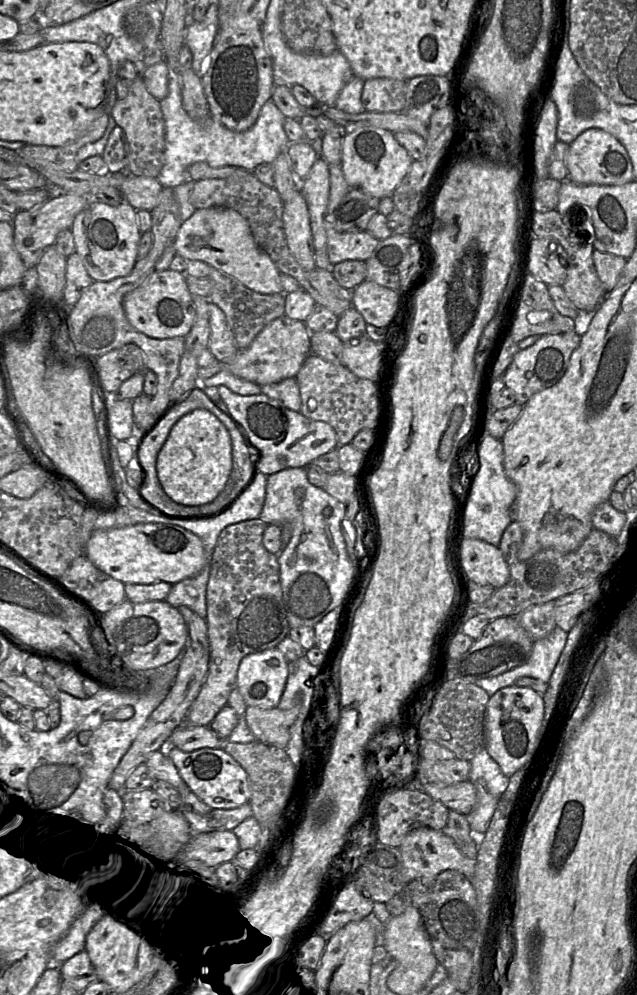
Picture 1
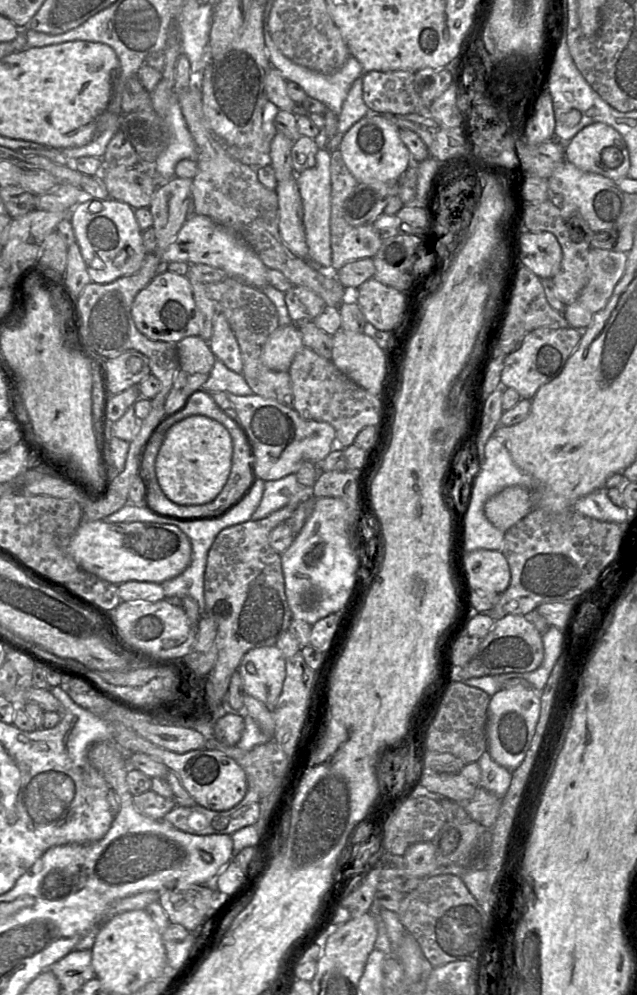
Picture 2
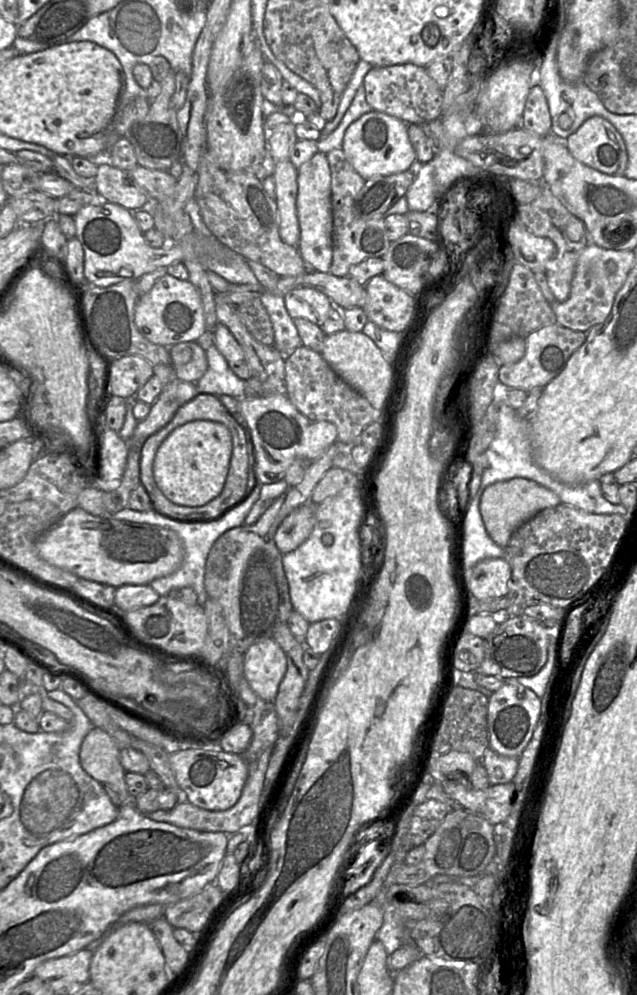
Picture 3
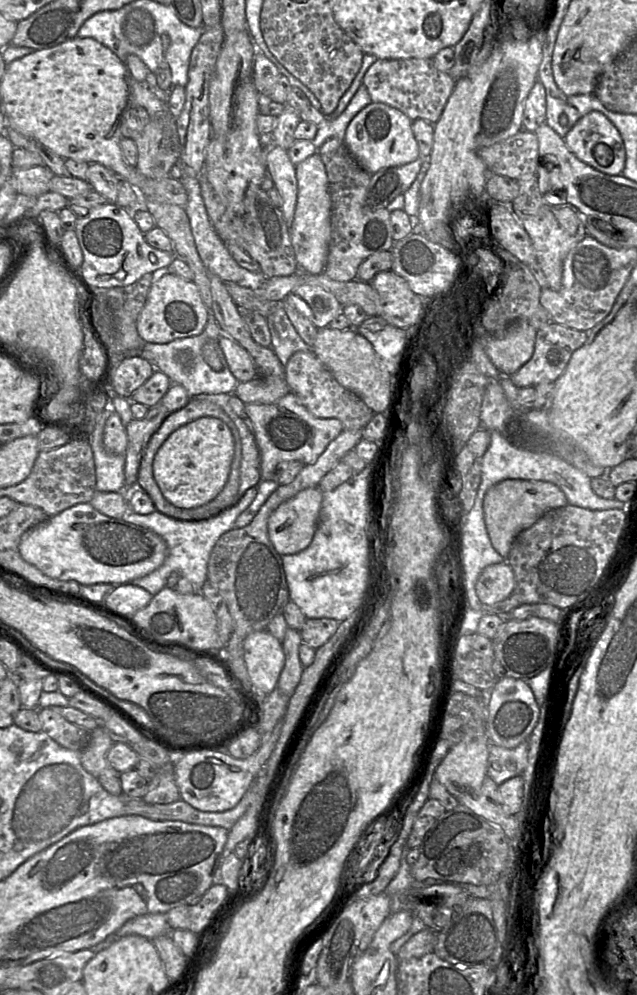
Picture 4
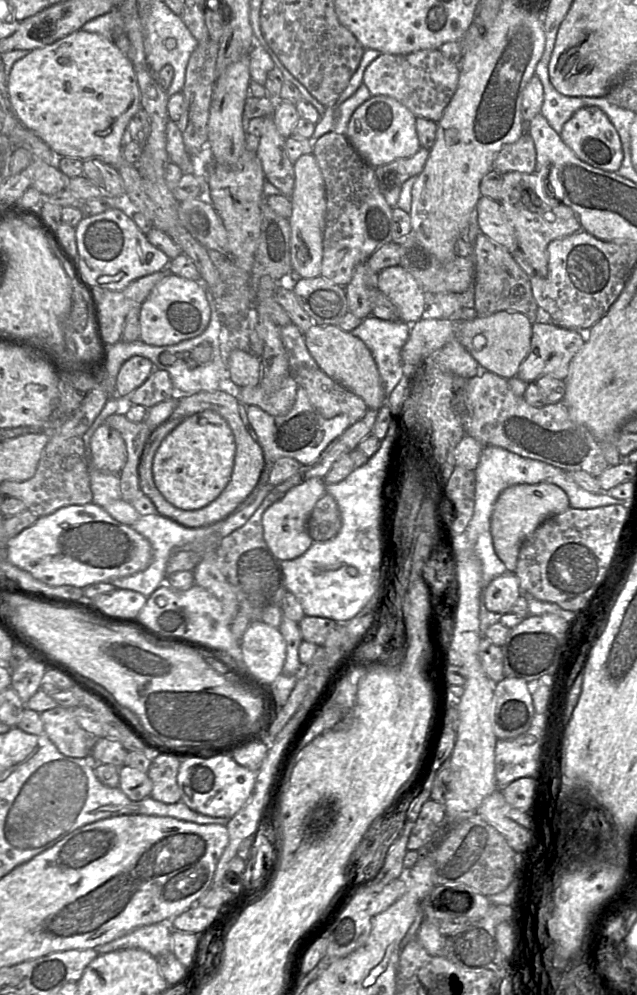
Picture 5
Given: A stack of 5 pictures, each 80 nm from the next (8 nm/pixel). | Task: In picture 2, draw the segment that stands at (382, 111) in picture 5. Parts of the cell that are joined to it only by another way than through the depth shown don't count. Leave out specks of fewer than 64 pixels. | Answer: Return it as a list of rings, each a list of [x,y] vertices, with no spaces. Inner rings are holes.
[[[372,114],[360,119],[344,134],[339,150],[347,168],[359,183],[398,180],[408,167],[418,167],[419,163],[413,162],[399,132],[400,129],[382,114]]]

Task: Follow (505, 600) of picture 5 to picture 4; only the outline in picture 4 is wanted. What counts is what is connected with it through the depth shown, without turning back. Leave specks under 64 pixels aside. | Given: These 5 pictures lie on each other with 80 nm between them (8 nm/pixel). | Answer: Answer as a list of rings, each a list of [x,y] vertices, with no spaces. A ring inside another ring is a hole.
[[[505,561],[492,564],[480,573],[475,590],[482,605],[494,605],[508,598],[515,588],[515,576]]]

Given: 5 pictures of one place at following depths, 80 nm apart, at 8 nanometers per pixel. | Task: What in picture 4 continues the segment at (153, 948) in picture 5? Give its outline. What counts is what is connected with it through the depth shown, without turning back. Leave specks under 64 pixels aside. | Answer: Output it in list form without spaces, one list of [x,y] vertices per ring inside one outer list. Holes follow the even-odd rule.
[[[149,913],[131,918],[103,941],[91,947],[96,954],[114,942],[128,935],[139,935],[153,940],[161,935],[170,934],[171,928],[167,922],[167,913]]]

